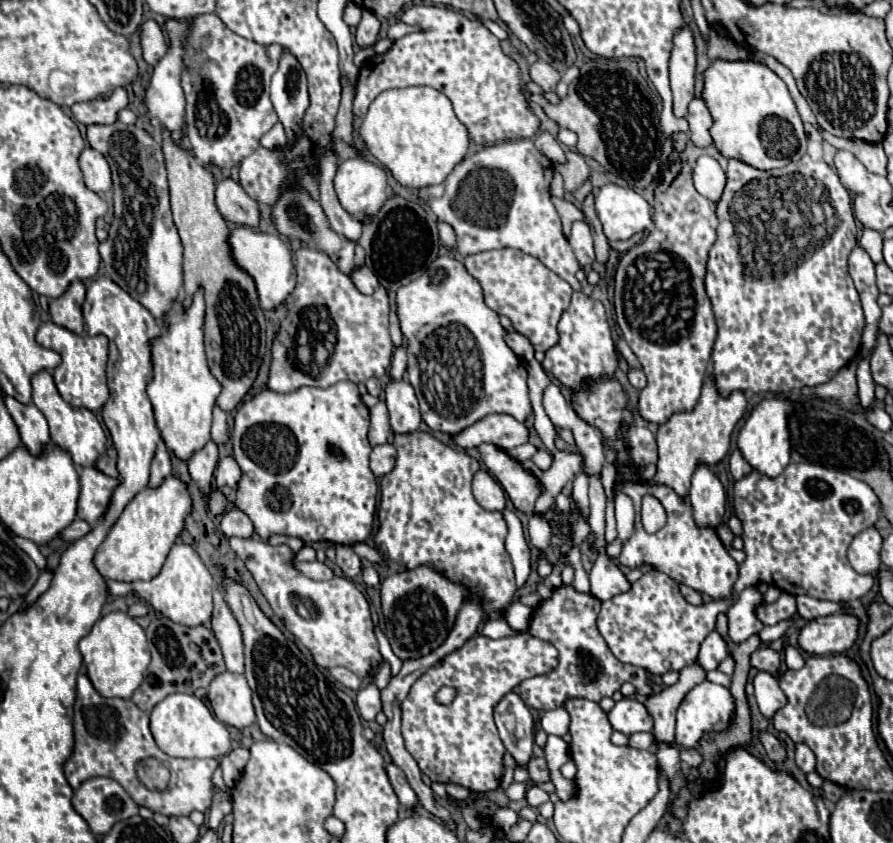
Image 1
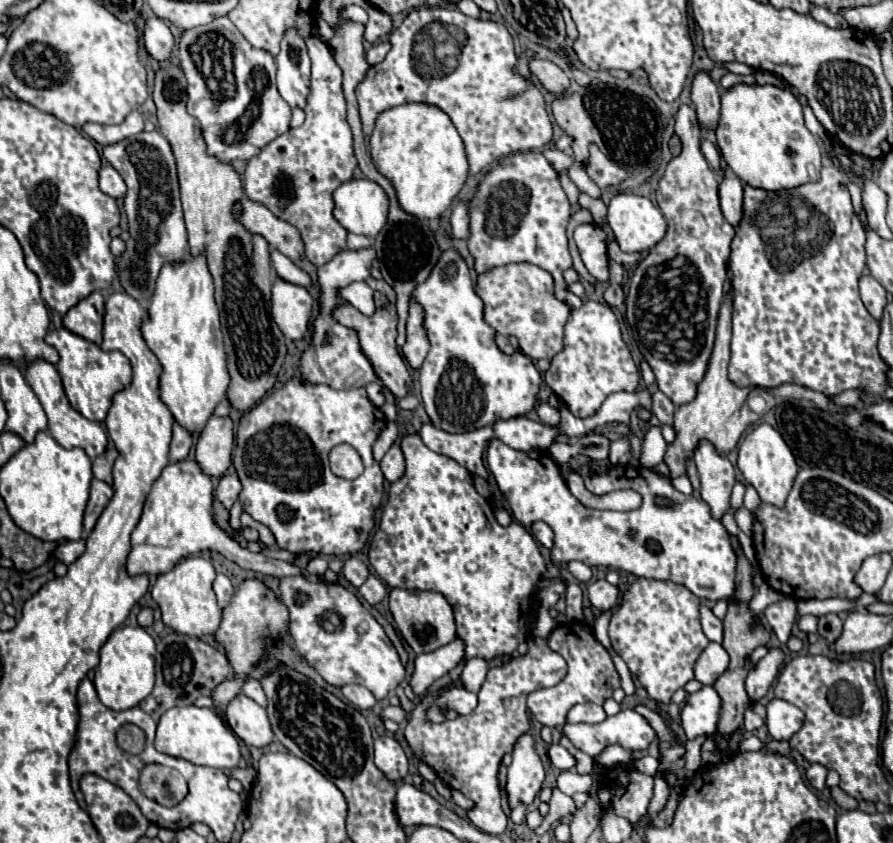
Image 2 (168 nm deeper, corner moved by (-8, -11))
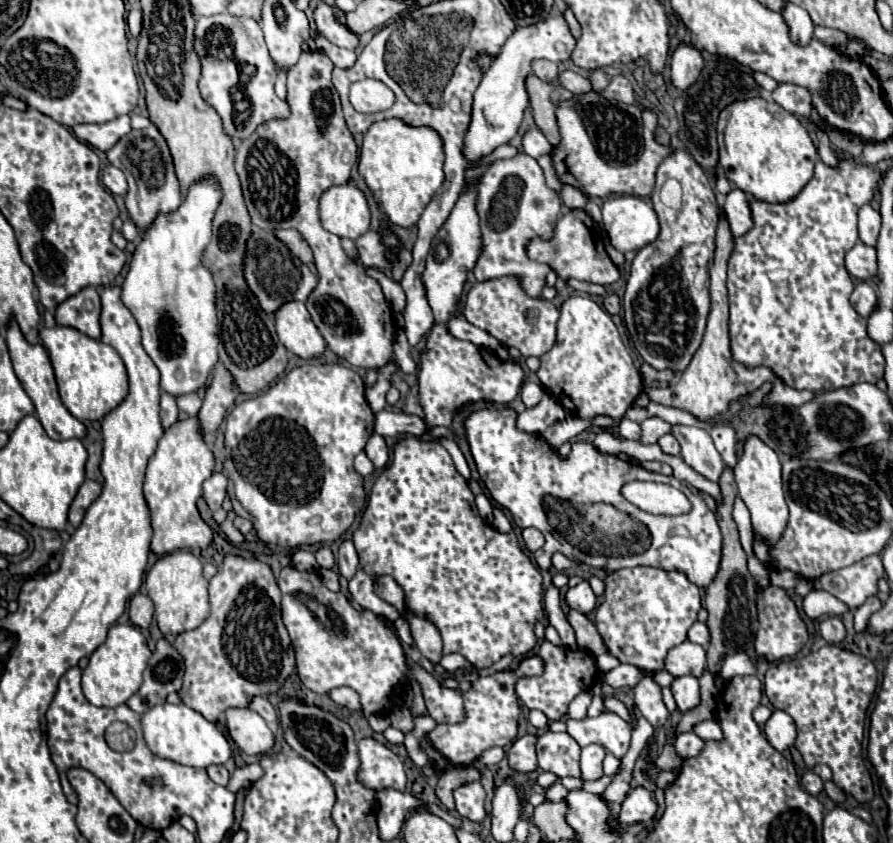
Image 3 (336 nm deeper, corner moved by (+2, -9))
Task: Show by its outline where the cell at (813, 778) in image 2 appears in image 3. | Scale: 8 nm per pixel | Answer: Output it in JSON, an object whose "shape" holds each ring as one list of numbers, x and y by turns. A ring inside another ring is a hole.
{"shape":[[806,770,806,772,802,774,802,786,804,786,810,794,816,796,816,794,822,790,824,782,822,782,822,778,820,778,818,774,814,774,812,770]]}

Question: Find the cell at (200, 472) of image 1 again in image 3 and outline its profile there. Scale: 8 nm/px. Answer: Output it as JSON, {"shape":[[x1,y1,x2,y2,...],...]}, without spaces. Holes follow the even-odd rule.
{"shape":[[218,362,216,370,214,370,214,380,206,388,206,398,198,412,200,434,206,444,210,444,210,446,214,444,218,426,224,420,228,408,234,404,236,394,238,392,234,390,234,380,232,380,230,372,226,372,226,368,222,368,222,364]]}

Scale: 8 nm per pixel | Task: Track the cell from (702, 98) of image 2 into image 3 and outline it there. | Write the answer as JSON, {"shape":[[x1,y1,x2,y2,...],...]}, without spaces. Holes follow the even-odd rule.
{"shape":[[680,44,672,54,670,68,672,68,672,84,680,90,686,90,698,80,704,62,700,52,694,46]]}

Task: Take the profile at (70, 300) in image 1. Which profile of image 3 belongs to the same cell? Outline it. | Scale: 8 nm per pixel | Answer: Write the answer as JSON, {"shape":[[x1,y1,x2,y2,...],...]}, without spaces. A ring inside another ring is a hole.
{"shape":[[88,286,78,294,70,296,56,308,56,322,80,330,90,338,100,338,100,296,96,288]]}

